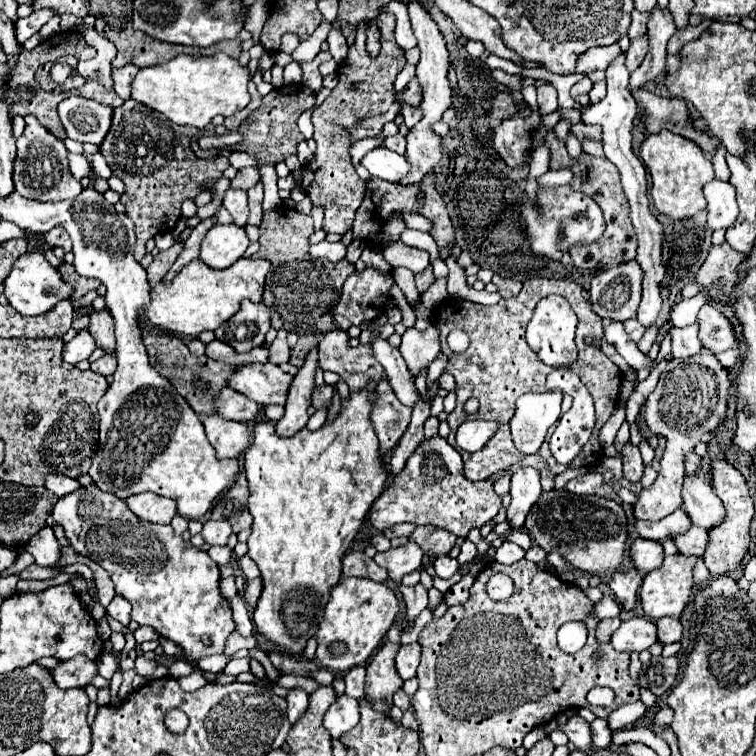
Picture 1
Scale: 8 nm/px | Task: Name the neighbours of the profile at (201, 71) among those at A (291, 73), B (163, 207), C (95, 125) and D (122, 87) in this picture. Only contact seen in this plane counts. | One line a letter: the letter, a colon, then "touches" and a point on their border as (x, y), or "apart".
A: apart
B: touches (164, 115)
C: apart
D: touches (132, 84)

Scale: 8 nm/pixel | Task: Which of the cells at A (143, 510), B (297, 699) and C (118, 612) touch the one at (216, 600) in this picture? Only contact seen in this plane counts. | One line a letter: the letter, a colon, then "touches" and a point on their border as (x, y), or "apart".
A: touches (141, 518)
B: apart
C: touches (128, 602)

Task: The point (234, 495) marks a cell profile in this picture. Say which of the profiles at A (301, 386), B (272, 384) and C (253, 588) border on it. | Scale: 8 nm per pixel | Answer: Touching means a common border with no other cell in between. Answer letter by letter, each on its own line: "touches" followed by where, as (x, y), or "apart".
A: apart
B: apart
C: apart

